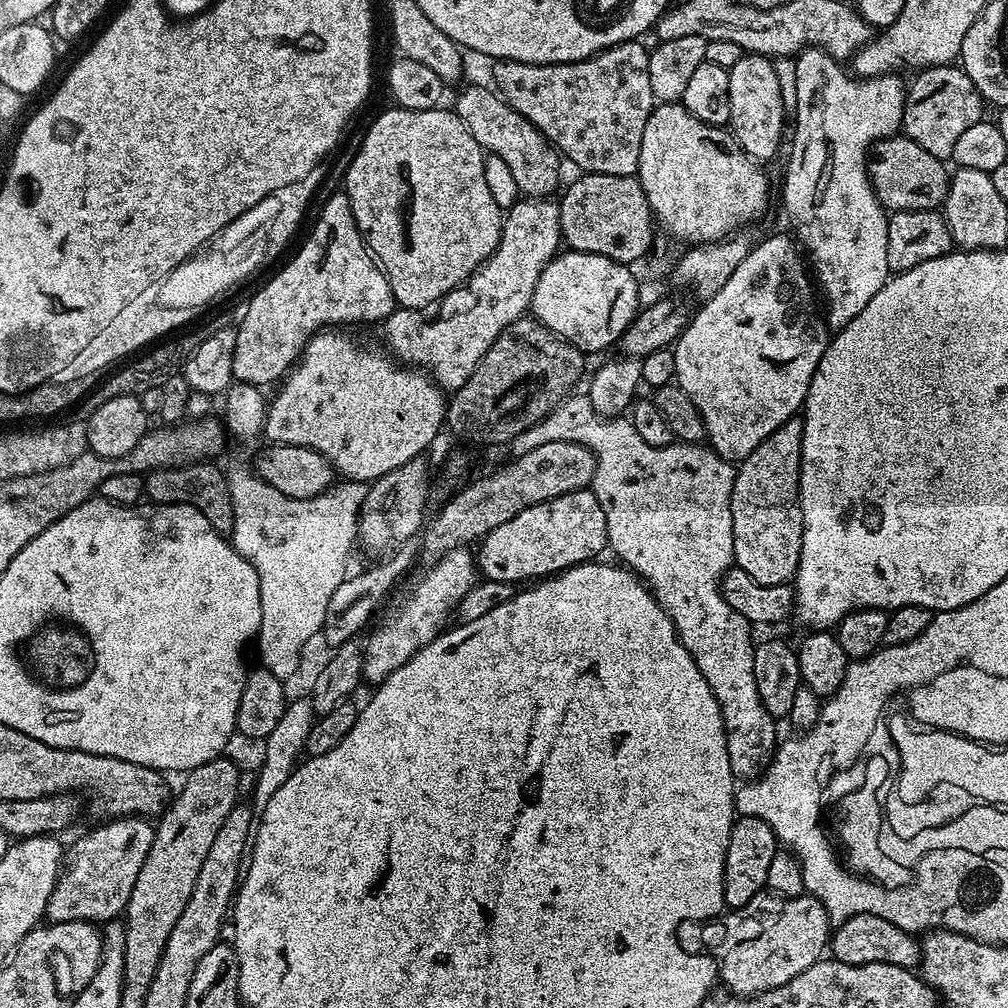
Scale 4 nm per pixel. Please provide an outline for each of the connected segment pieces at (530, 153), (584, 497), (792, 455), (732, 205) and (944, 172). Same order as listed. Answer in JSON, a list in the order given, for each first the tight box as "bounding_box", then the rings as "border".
[{"bounding_box":[454,84,562,198],"border":[[[472,84],[464,88],[456,96],[454,111],[457,118],[470,130],[470,134],[484,149],[485,153],[497,156],[508,167],[512,180],[516,183],[519,195],[524,198],[548,198],[560,184],[560,164],[562,157],[549,144],[548,139],[537,130],[529,120],[522,118],[518,110],[514,110],[491,87],[483,88],[480,84]]]},{"bounding_box":[475,487,608,585],"border":[[[587,487],[576,489],[572,493],[562,494],[561,497],[550,498],[541,504],[532,505],[522,509],[514,518],[494,526],[485,533],[475,549],[476,566],[479,575],[486,580],[494,582],[510,582],[519,585],[524,582],[536,582],[541,578],[555,576],[557,572],[564,572],[575,564],[587,564],[595,561],[600,551],[608,548],[608,535],[606,534],[606,514],[602,514],[602,506],[598,498]]]},{"bounding_box":[730,416,804,586],"border":[[[791,416],[770,438],[760,443],[745,460],[739,461],[730,514],[735,567],[746,570],[762,586],[787,584],[796,575],[802,550],[804,519],[800,509],[800,463],[802,462],[803,419]]]},{"bounding_box":[636,102,768,246],"border":[[[660,102],[653,107],[650,118],[646,122],[646,130],[642,134],[642,154],[638,154],[636,176],[642,186],[642,190],[646,194],[649,206],[652,207],[655,223],[659,227],[661,224],[674,239],[685,240],[685,245],[695,246],[697,244],[712,244],[716,240],[726,240],[729,236],[747,229],[749,227],[747,224],[752,224],[755,220],[763,218],[764,211],[768,208],[768,176],[760,168],[763,167],[753,160],[751,156],[748,156],[746,150],[742,150],[742,146],[736,141],[736,137],[732,135],[727,127],[707,124],[698,118],[694,118],[694,114],[687,112],[683,103],[666,104]]]},{"bounding_box":[868,134,950,213],"border":[[[897,134],[886,136],[872,145],[868,154],[868,177],[878,202],[889,213],[930,212],[943,205],[948,193],[950,168],[945,161],[922,150],[918,142],[906,135]]]}]

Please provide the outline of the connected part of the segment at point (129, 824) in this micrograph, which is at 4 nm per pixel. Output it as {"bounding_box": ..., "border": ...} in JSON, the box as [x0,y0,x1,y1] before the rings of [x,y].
{"bounding_box":[47,816,156,925],"border":[[[122,816],[104,822],[101,828],[74,841],[69,848],[67,845],[66,867],[50,894],[47,919],[53,924],[87,920],[99,925],[100,920],[115,921],[127,909],[130,890],[138,882],[138,870],[142,870],[155,837],[156,829],[145,817]]]}

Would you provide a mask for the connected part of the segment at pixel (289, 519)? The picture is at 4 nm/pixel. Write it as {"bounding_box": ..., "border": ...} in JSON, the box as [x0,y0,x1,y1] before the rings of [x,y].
{"bounding_box":[227,468,368,682],"border":[[[236,468],[227,478],[234,506],[230,543],[258,574],[262,606],[259,663],[274,678],[288,682],[300,668],[304,647],[321,635],[326,606],[349,571],[348,551],[358,536],[356,524],[368,484],[340,482],[314,498],[299,500],[274,490],[249,469]]]}

